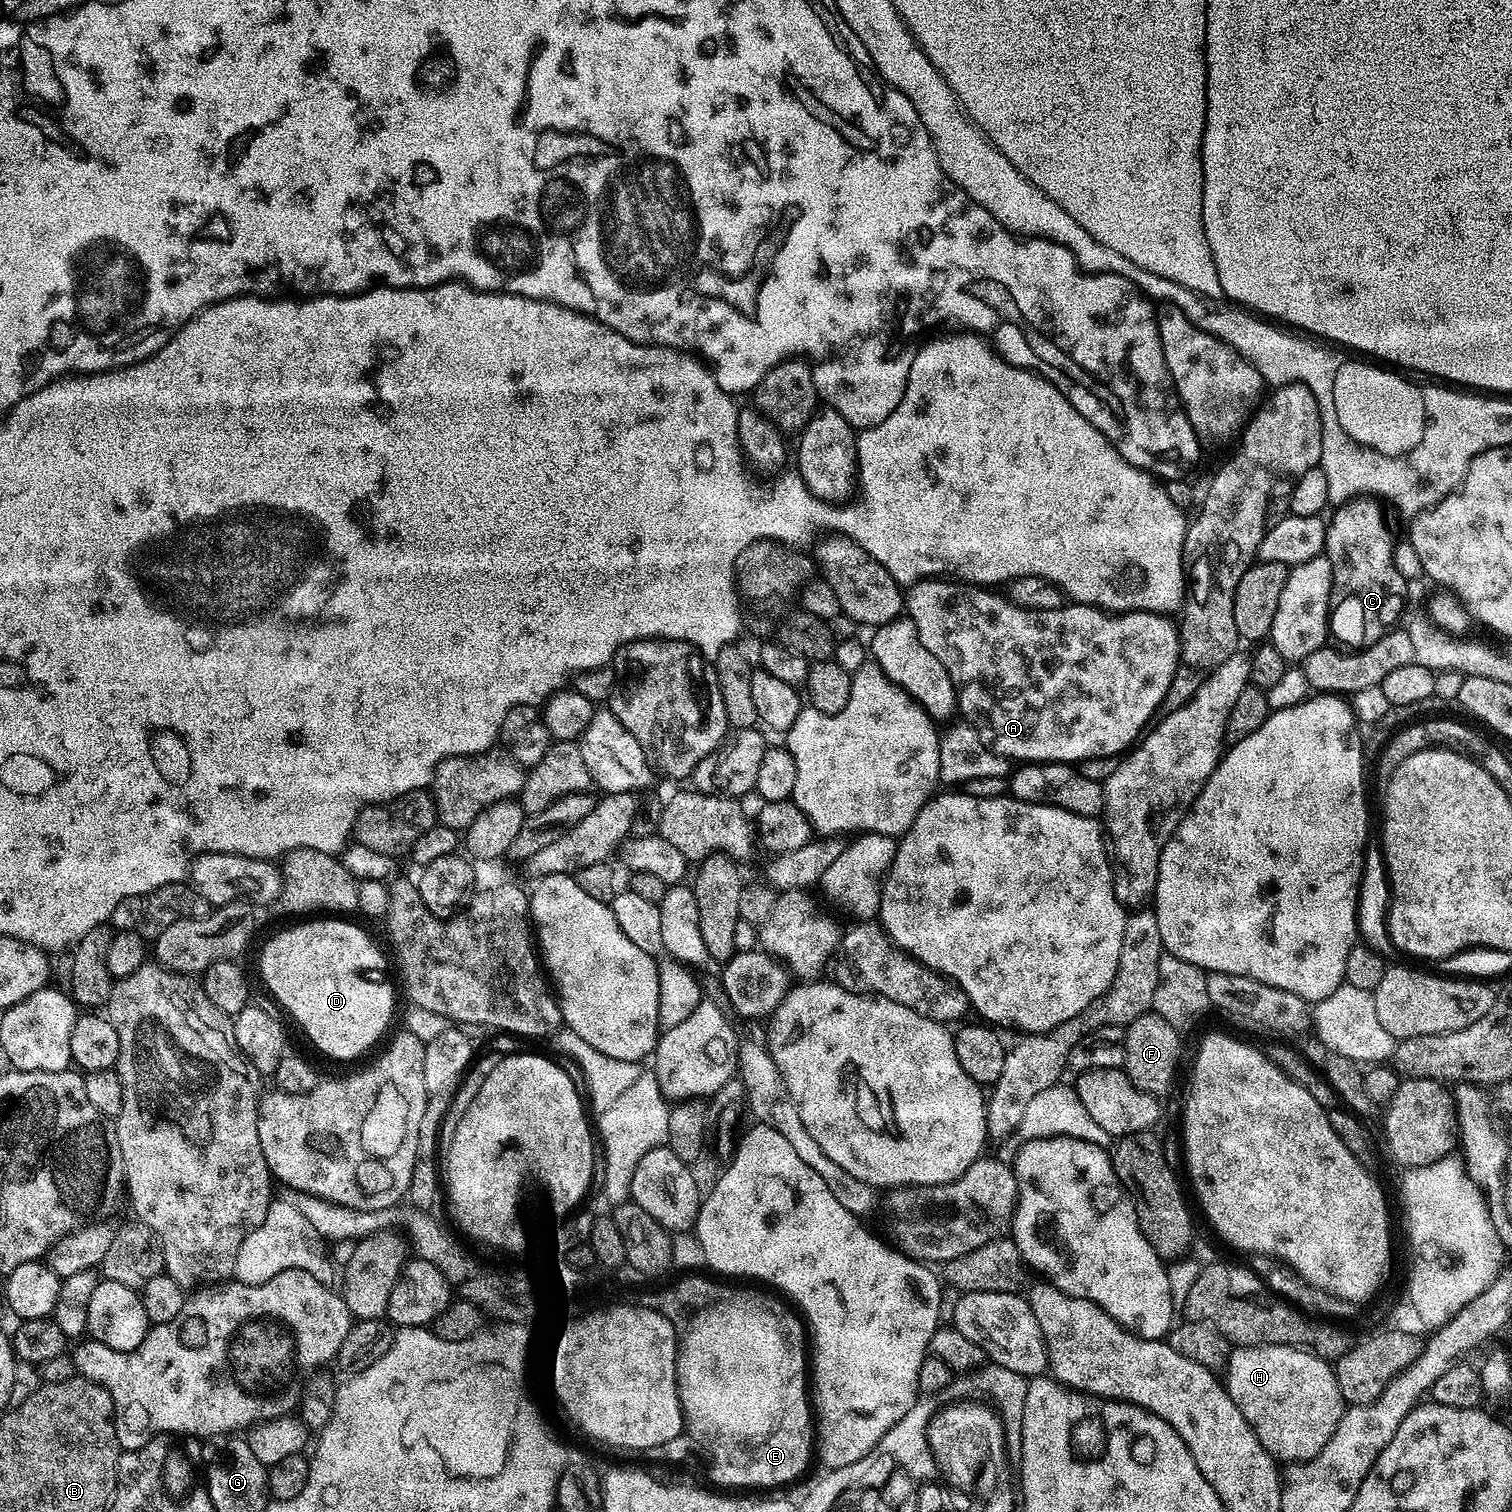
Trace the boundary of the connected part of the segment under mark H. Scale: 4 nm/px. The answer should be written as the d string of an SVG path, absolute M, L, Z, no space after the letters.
M1281 1344L1236 1346L1229 1351L1227 1372L1228 1397L1234 1406L1238 1406L1242 1418L1246 1418L1261 1446L1277 1461L1303 1462L1315 1458L1326 1442L1330 1442L1338 1422L1344 1416L1346 1401L1342 1390L1338 1390L1335 1367L1329 1361L1315 1356L1311 1350Z

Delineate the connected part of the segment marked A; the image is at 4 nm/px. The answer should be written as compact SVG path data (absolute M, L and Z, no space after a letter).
M925 578L923 580L917 580L915 584L911 585L906 592L906 616L907 619L912 620L918 626L918 638L922 638L922 646L926 646L926 650L930 650L930 654L934 654L938 658L938 662L941 662L946 667L946 672L950 674L952 685L955 686L957 709L960 714L963 714L961 717L982 738L982 742L986 747L993 748L997 754L1008 757L1009 761L1012 762L1079 762L1084 759L1094 758L1095 756L1119 757L1121 754L1127 753L1141 739L1142 733L1149 727L1148 719L1160 712L1162 698L1166 698L1166 690L1170 690L1170 682L1176 677L1178 665L1180 664L1180 637L1178 635L1178 628L1173 621L1172 624L1168 621L1171 619L1167 615L1158 612L1122 612L1119 614L1109 614L1103 608L1094 608L1090 604L1078 604L1075 602L1065 603L1064 607L1055 608L1054 610L1030 610L1029 608L1019 608L1019 606L1013 604L1012 601L1008 600L1001 593L998 595L992 593L995 591L972 584L962 582L956 582L960 584L954 584L944 580L947 579Z

